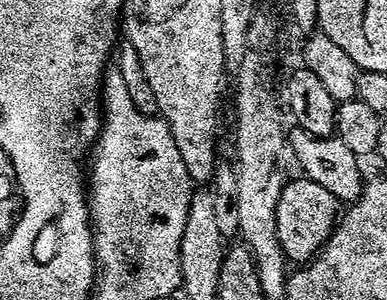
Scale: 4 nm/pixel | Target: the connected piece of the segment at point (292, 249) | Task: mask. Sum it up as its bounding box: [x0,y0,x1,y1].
[275,177,339,265]

